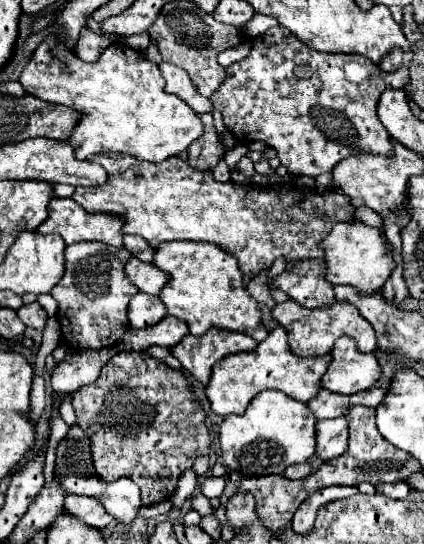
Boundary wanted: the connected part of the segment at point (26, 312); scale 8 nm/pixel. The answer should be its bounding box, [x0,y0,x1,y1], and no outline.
[17,302,47,330]

